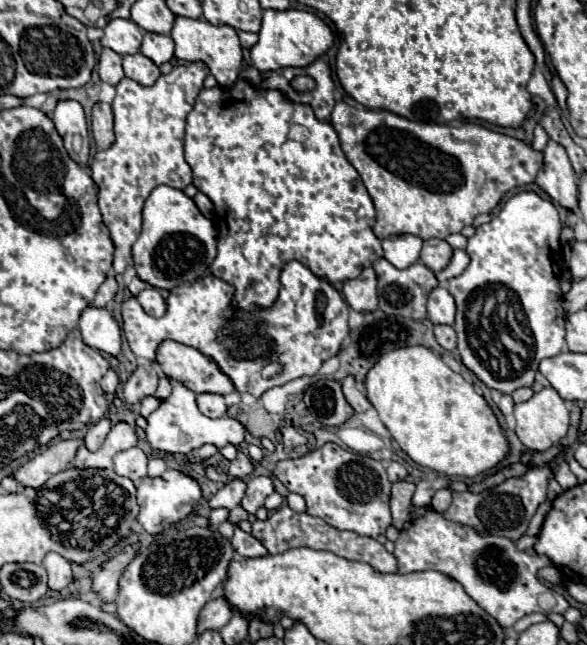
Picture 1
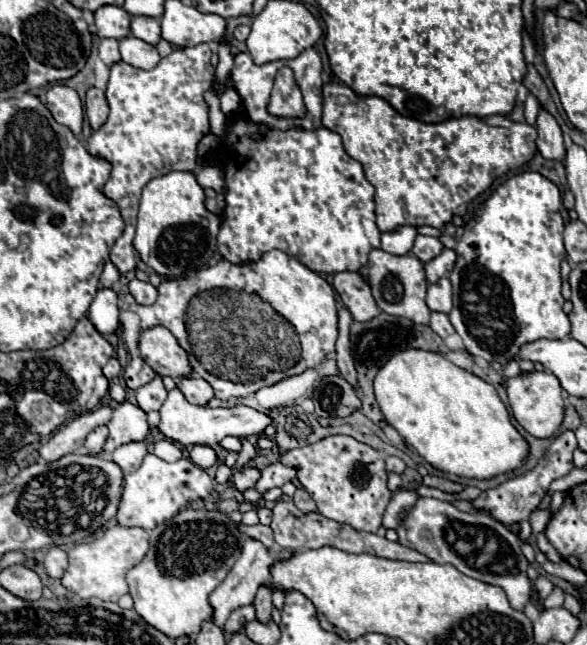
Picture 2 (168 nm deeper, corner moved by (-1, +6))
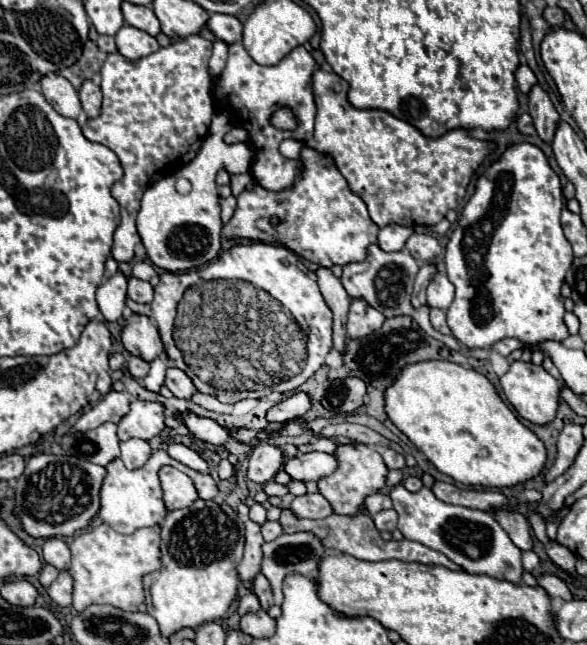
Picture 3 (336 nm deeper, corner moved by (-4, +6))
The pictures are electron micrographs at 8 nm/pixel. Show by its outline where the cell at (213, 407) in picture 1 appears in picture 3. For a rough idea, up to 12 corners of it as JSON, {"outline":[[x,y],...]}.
{"outline":[[168,369],[166,387],[178,399],[192,399],[196,387],[182,369]]}

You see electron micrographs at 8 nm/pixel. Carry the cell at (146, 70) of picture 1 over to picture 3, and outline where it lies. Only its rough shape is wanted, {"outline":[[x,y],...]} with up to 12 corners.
{"outline":[[124,25],[116,33],[118,51],[142,59],[160,49],[148,33]]}

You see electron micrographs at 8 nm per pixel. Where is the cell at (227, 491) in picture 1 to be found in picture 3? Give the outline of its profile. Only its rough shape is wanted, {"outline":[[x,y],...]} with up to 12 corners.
{"outline":[[260,443],[248,457],[248,479],[268,483],[284,463],[278,447]]}

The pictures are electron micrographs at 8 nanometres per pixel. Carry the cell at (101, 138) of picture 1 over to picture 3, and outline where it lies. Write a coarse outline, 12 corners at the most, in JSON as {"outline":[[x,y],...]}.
{"outline":[[92,81],[80,89],[82,109],[90,119],[100,115],[102,91]]}

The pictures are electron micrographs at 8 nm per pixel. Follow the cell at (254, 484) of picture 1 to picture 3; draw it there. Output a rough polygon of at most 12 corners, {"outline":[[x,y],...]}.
{"outline":[[328,453],[288,459],[284,471],[298,481],[318,481],[336,469]]}

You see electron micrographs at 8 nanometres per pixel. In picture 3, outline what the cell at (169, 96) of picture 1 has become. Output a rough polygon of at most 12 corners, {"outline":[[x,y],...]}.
{"outline":[[212,41],[108,55],[82,131],[118,155],[132,261],[146,187],[188,165],[214,115]]}

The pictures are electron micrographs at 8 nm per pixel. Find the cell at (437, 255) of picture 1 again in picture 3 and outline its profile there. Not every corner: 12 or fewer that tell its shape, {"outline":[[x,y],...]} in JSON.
{"outline":[[414,233],[406,249],[416,261],[432,261],[442,253],[430,235]]}

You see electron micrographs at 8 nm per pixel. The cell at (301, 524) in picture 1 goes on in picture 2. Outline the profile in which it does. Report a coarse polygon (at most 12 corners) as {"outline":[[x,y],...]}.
{"outline":[[291,499],[273,507],[271,529],[283,549],[337,547],[399,561],[427,555],[357,531]]}

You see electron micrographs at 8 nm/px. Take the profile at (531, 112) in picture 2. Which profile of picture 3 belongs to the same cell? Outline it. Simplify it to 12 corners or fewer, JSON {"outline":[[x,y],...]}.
{"outline":[[528,65],[516,71],[516,83],[524,95],[536,85]]}

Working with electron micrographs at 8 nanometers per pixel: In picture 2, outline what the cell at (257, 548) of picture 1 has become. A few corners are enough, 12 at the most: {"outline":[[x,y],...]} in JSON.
{"outline":[[267,525],[243,527],[247,537],[265,547],[275,545],[273,531]]}

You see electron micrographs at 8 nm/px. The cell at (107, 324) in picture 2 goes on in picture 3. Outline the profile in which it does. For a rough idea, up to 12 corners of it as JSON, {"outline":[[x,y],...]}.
{"outline":[[116,273],[96,291],[106,321],[118,321],[126,301],[126,277]]}

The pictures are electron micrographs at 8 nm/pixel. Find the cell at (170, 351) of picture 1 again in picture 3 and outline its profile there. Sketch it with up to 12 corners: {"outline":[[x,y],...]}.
{"outline":[[134,315],[122,329],[130,355],[148,363],[164,355],[158,327]]}

